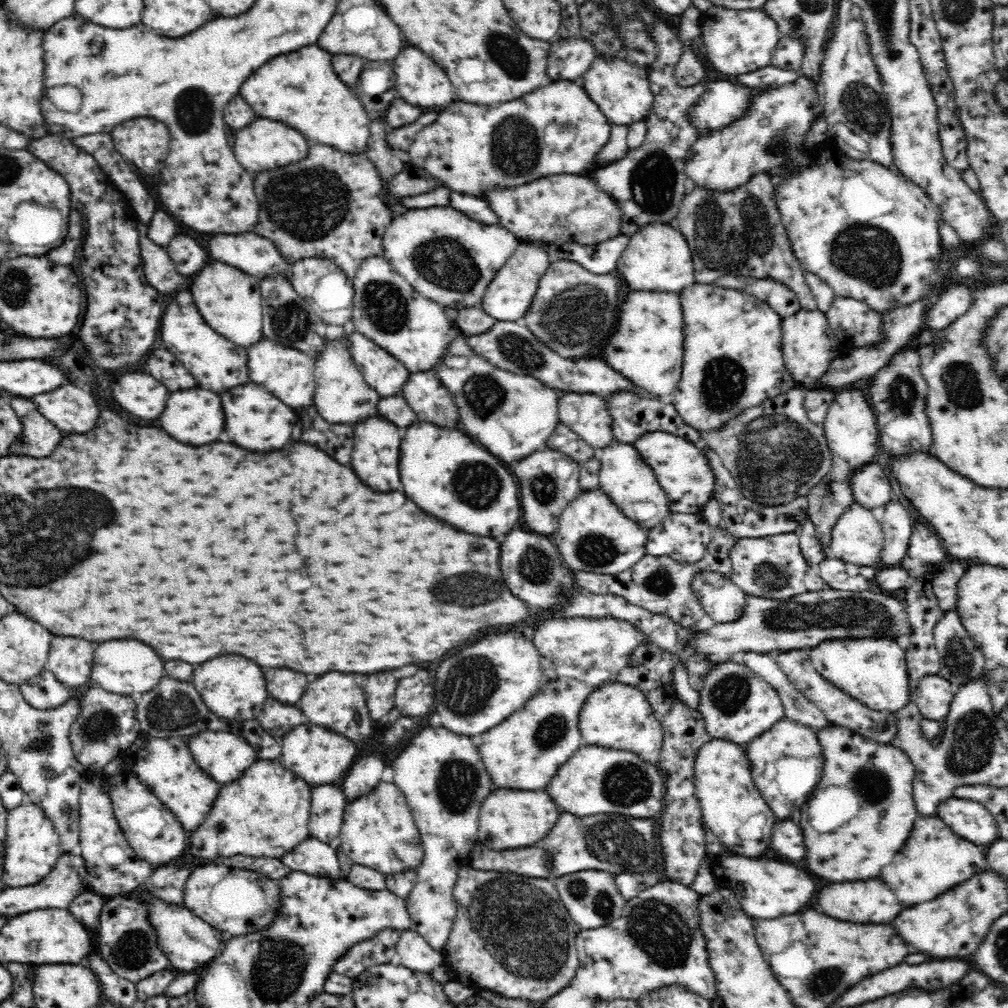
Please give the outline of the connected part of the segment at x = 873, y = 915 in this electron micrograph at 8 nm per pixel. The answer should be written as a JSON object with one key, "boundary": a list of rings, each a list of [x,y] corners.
{"boundary":[[[866,880],[866,882],[844,882],[844,884],[830,884],[826,888],[820,890],[816,904],[824,910],[824,914],[838,918],[838,920],[846,920],[846,922],[856,922],[856,924],[888,924],[890,920],[894,920],[902,906],[898,904],[896,896],[892,890],[886,888],[884,882],[880,880]]]}

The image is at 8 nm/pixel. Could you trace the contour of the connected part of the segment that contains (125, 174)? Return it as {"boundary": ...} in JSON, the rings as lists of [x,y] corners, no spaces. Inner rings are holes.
{"boundary":[[[90,134],[84,138],[74,138],[72,143],[96,159],[108,180],[123,192],[131,210],[140,221],[148,225],[157,212],[154,209],[156,204],[152,202],[152,196],[148,194],[148,189],[144,187],[138,174],[132,172],[127,161],[114,148],[110,134]]]}

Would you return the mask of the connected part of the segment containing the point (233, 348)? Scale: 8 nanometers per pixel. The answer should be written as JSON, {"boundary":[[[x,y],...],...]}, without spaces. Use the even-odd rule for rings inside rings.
{"boundary":[[[184,291],[176,294],[176,302],[168,306],[163,320],[160,321],[159,334],[166,350],[170,350],[194,374],[194,378],[200,384],[206,384],[206,386],[222,392],[222,390],[228,390],[228,388],[251,381],[248,378],[247,350],[231,343],[207,325],[196,308],[190,292]],[[170,314],[174,314],[174,316],[170,316]]]}

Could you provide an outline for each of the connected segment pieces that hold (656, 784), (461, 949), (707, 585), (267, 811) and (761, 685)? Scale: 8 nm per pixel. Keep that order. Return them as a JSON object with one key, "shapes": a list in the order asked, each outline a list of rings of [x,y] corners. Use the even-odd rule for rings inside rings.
{"shapes":[[[[584,745],[558,770],[546,792],[564,812],[574,816],[616,813],[634,818],[659,816],[664,808],[665,776],[659,766],[650,765],[642,757],[628,750]]],[[[468,866],[462,867],[459,870],[452,894],[457,905],[457,912],[448,940],[442,948],[442,956],[443,965],[452,973],[453,979],[462,984],[469,983],[476,989],[482,988],[494,991],[509,999],[525,999],[538,1002],[538,1000],[545,1001],[547,998],[560,992],[575,977],[576,969],[579,968],[579,954],[576,948],[576,941],[574,941],[577,934],[574,929],[576,923],[572,920],[569,912],[561,902],[561,898],[558,896],[558,892],[556,892],[556,886],[554,886],[552,880],[536,880],[536,878],[518,876],[518,874],[508,871],[476,870],[474,867]]],[[[704,570],[694,576],[690,585],[706,614],[717,623],[734,622],[742,616],[746,594],[734,584],[730,574]]],[[[279,759],[257,760],[238,780],[220,788],[204,824],[190,832],[192,854],[210,860],[236,854],[281,858],[309,838],[313,787],[288,771]]],[[[724,661],[716,665],[705,678],[704,686],[699,690],[697,710],[702,713],[706,732],[712,739],[724,739],[744,745],[770,730],[780,719],[785,718],[785,710],[779,694],[762,677],[752,672],[748,665]]]]}

